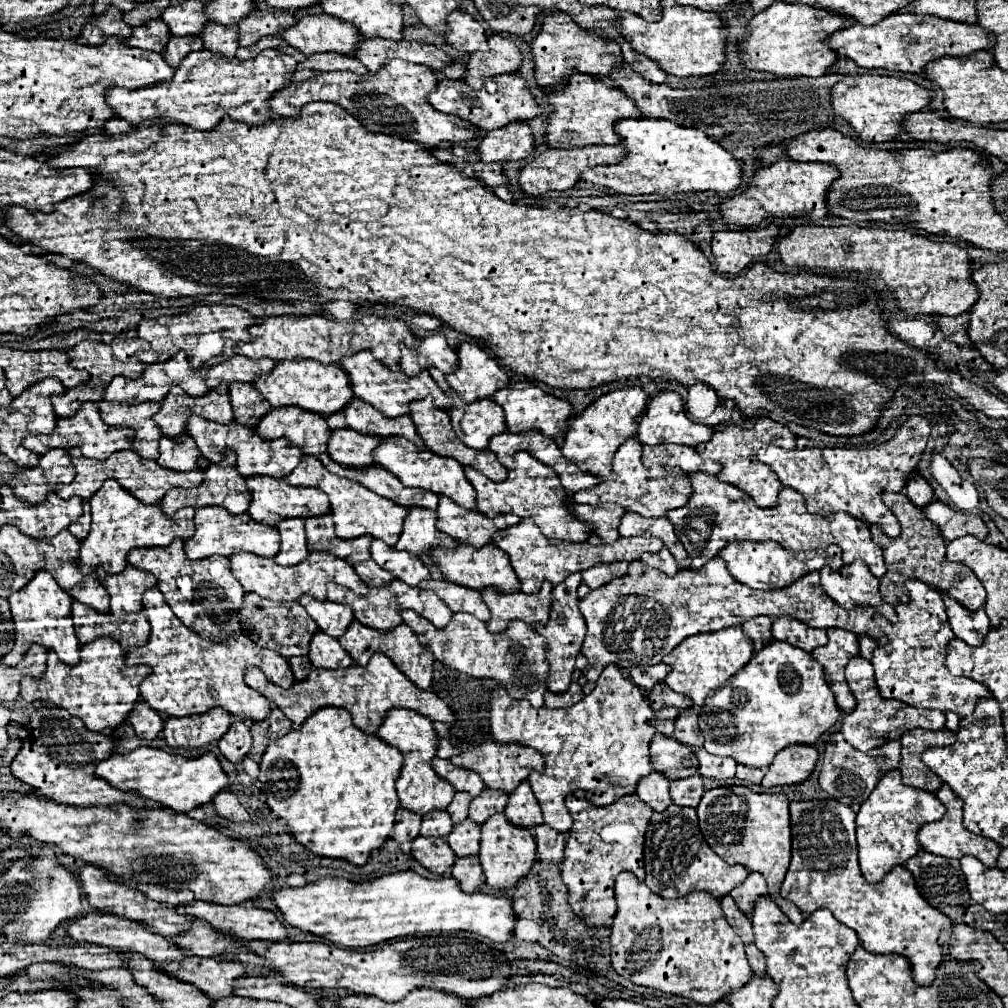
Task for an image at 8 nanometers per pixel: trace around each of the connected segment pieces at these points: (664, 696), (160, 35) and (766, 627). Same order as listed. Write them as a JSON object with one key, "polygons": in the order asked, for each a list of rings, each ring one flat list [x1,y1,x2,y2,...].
{"polygons":[[[656,683,654,685,654,689,648,693,648,703,654,711,658,711,666,705,672,705,672,707,678,707,678,709,692,707,692,701,686,695,680,695,676,691,672,691,666,683]],[[154,19,150,23,144,23,142,27,132,27,132,35,126,37,124,43,136,49,162,51,168,39,170,39,170,33,166,23,162,23,162,19]],[[760,615,758,619,750,619,750,623,742,623,742,631,752,639,756,653,772,641,770,627,772,627,772,619,766,615]]]}

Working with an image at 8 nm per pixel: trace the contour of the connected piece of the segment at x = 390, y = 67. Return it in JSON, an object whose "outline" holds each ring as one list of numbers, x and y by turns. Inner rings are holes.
{"outline":[[390,59,386,67,380,67,378,71,366,75,334,71,334,73,318,73,316,77,310,77,302,83,290,83,282,87,282,91,278,91,274,99,270,99,270,109,282,117,296,117,306,103,332,101,350,111,350,115,354,115,368,131,416,141,428,149,444,141,460,143,474,139,478,135,478,129,472,123,466,123,464,119,452,115,442,115,428,103,426,97,430,91,436,89,436,83,438,75,428,67,406,63,402,59]]}

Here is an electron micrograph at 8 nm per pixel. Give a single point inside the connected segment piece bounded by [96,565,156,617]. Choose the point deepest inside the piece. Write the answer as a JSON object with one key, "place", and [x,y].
{"place":[126,588]}

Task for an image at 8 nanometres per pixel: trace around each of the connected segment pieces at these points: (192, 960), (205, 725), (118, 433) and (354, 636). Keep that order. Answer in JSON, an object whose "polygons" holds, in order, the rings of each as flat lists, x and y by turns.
{"polygons":[[[188,957,184,961,172,961,160,965,168,975,196,985,212,999,224,999,234,995,232,981,244,975,244,967,238,961,214,959,214,957]],[[220,707,206,715,188,715,182,719,168,719,164,723,164,739,170,747,196,749,206,743,218,741,230,727,232,715,226,715]],[[86,401,80,405,80,409,76,411,76,415,66,417,66,419,58,419,56,427,50,435,26,435,26,439,22,441,22,445,38,455,46,453,48,449,54,447,82,447,84,457,94,457,94,459,106,459,110,457,114,451,122,451,122,449,130,449,134,439,134,429,130,427,110,427,100,419,100,413,96,409,96,405,92,401]],[[352,621,348,631,342,635,340,639,340,645,350,653,350,657,360,663,360,665,366,665,370,655,374,651,382,651,384,655,388,655,394,665,412,681,416,683,420,689,428,689,430,681,432,681,432,665,434,665,434,655,430,655,428,647,420,643,418,639,418,633,410,631,410,625,406,623,400,623,398,627,390,629,390,631,374,631,372,627,362,627,362,623,358,621]]]}

